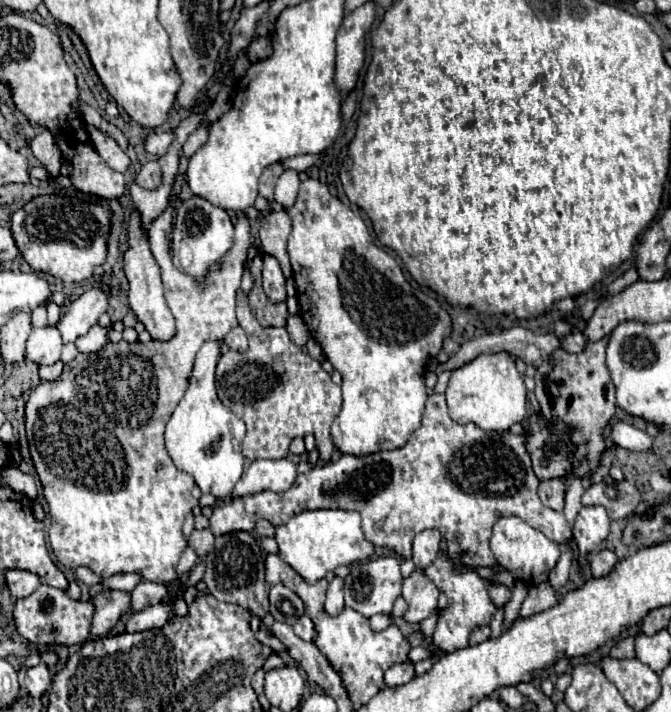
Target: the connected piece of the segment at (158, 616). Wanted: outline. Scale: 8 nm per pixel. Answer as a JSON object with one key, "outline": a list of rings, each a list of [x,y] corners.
{"outline":[[[156,604],[152,608],[144,608],[140,612],[134,612],[126,620],[126,632],[142,632],[150,628],[162,628],[166,620],[170,620],[172,608],[170,604]]]}

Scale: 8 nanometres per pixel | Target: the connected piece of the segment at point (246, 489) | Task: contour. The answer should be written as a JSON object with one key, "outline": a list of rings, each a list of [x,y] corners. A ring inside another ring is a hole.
{"outline":[[[254,460],[242,474],[240,482],[232,490],[232,498],[252,496],[262,490],[286,492],[296,478],[296,464],[290,460]]]}

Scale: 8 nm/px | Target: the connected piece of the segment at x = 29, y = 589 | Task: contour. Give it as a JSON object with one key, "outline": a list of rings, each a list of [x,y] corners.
{"outline":[[[6,570],[4,578],[6,578],[6,586],[10,588],[10,594],[16,598],[30,596],[42,584],[36,574],[26,570]]]}

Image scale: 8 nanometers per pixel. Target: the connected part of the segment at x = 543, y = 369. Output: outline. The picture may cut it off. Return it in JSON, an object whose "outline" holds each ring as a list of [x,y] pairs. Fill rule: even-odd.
{"outline":[[[608,336],[600,342],[590,342],[584,352],[568,354],[566,350],[552,352],[538,368],[536,368],[536,400],[540,402],[540,410],[546,418],[556,416],[572,426],[572,442],[578,446],[576,454],[572,456],[574,472],[570,478],[590,474],[600,460],[600,454],[606,448],[604,442],[604,426],[612,420],[616,412],[616,398],[614,398],[614,384],[610,380],[606,368],[606,344]]]}

